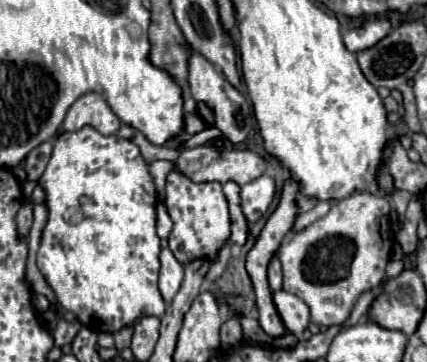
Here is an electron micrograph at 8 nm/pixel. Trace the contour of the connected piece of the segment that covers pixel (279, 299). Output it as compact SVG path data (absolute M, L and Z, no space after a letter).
M284 290L274 292L272 300L274 300L274 306L280 314L280 320L282 320L284 328L288 332L300 336L308 328L308 322L310 322L308 306L298 296L294 296L290 292L284 292Z

